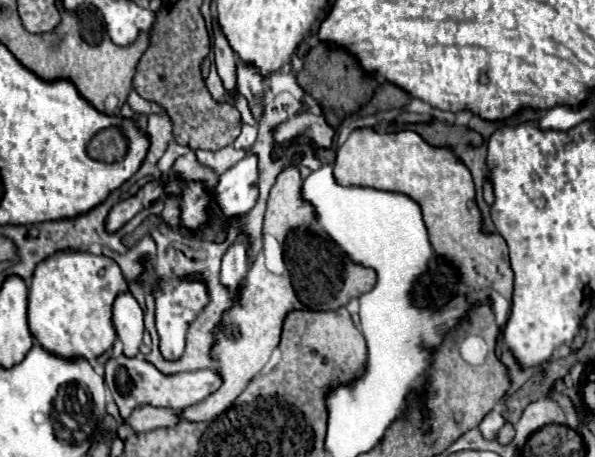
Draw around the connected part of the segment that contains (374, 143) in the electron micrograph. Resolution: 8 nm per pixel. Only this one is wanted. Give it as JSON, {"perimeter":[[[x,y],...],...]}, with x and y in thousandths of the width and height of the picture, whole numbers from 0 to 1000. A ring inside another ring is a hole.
{"perimeter":[[[622,276],[595,284],[568,324],[561,385],[578,407],[622,407],[676,420],[709,455],[713,486],[729,547],[756,565],[776,595],[780,621],[793,635],[827,630],[850,656],[861,652],[864,595],[854,538],[837,508],[813,508],[813,477],[800,446],[793,381],[753,319],[723,319],[692,284],[632,289]]]}

